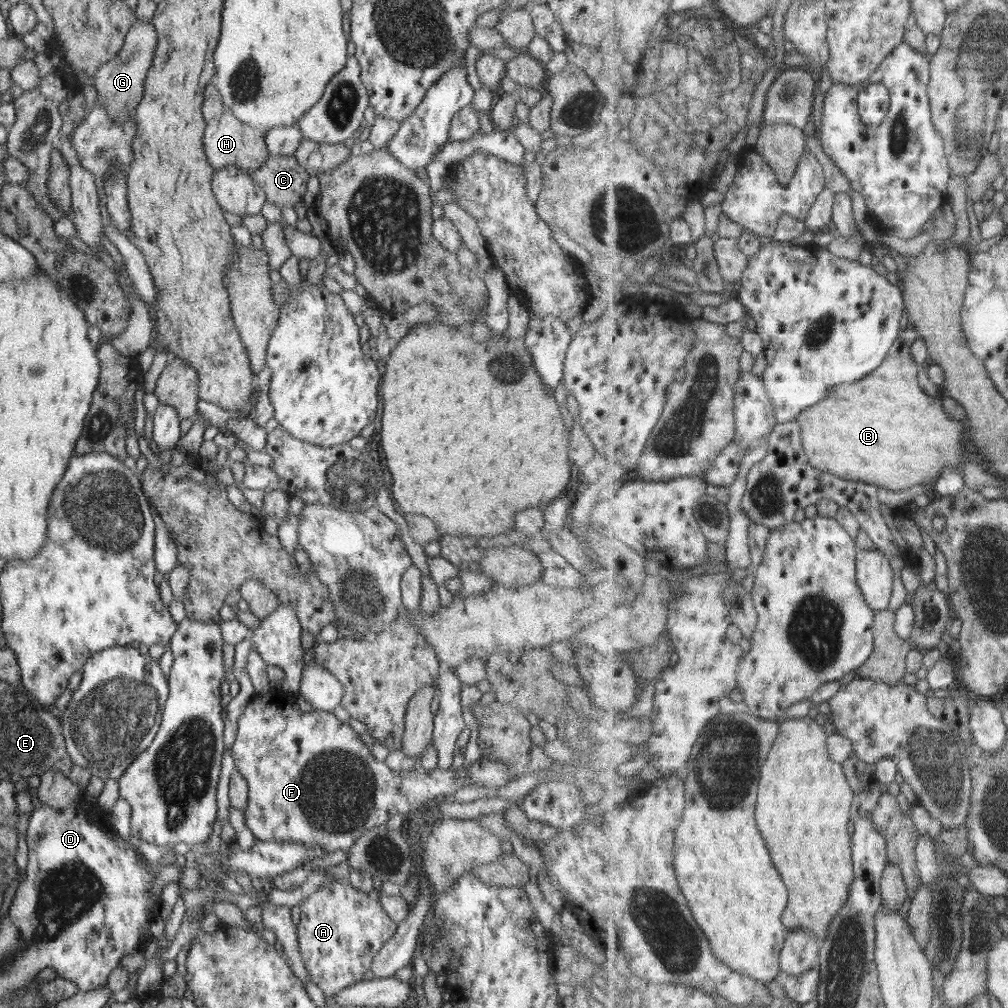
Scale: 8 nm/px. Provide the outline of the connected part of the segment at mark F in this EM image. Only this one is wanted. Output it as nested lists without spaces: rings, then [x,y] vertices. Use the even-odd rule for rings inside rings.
[[[277,688],[270,690],[266,693],[256,693],[253,698],[247,704],[244,713],[238,718],[238,732],[236,735],[235,742],[232,747],[232,756],[235,762],[235,768],[244,777],[248,786],[248,801],[246,801],[246,809],[244,809],[244,824],[248,826],[248,830],[254,834],[254,838],[258,841],[292,841],[294,843],[302,843],[310,849],[314,847],[322,847],[326,852],[336,852],[336,850],[345,850],[348,852],[364,832],[372,830],[376,826],[385,824],[396,816],[396,813],[400,815],[407,815],[413,813],[415,808],[420,808],[423,802],[429,800],[435,800],[437,796],[448,796],[455,794],[460,788],[463,788],[464,784],[469,784],[471,787],[500,787],[506,785],[508,782],[508,770],[506,766],[500,761],[499,764],[496,761],[485,760],[482,762],[481,759],[476,760],[470,764],[468,768],[460,768],[455,771],[452,768],[446,770],[426,769],[423,767],[417,767],[411,769],[409,772],[401,772],[400,770],[392,770],[388,768],[385,762],[380,762],[372,756],[371,749],[368,748],[361,740],[360,734],[356,733],[350,725],[346,722],[340,721],[331,712],[314,710],[311,712],[296,712],[292,710],[292,702],[286,704],[286,691]]]

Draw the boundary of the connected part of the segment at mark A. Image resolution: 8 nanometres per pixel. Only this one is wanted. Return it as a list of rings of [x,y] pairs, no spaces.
[[[348,879],[324,884],[301,901],[300,924],[295,928],[298,952],[310,974],[310,980],[321,988],[326,1003],[338,991],[363,980],[374,956],[397,932],[395,920],[383,910],[381,890],[357,890]]]

